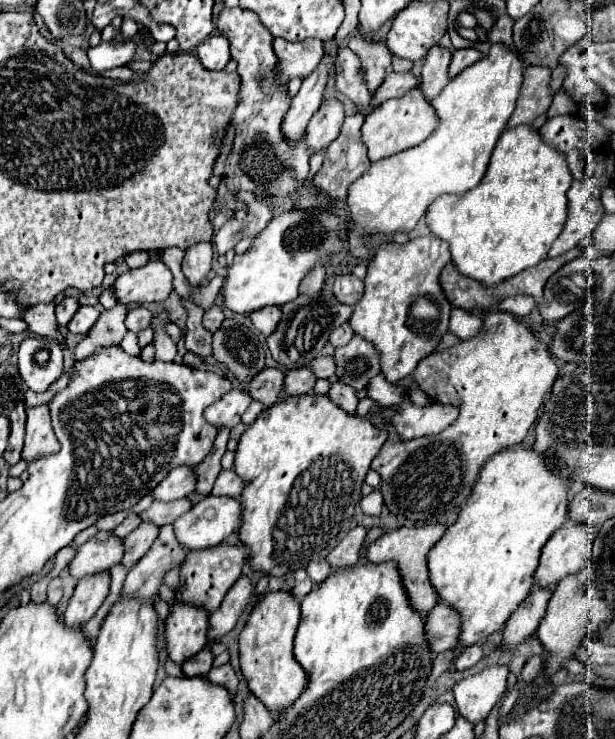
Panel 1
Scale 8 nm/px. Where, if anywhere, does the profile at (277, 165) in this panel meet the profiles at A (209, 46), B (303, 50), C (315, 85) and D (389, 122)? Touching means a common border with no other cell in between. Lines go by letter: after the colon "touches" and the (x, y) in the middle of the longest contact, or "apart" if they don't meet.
A: touches (229, 44)
B: touches (277, 64)
C: touches (280, 126)
D: apart

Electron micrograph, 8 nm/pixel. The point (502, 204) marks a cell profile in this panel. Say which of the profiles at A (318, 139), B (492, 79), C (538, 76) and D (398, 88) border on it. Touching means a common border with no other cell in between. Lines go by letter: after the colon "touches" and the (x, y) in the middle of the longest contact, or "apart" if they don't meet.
A: apart
B: touches (471, 188)
C: touches (518, 125)
D: apart

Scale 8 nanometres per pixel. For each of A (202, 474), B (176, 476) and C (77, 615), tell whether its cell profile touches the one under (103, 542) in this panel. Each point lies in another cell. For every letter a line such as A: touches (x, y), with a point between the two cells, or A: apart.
A: apart
B: apart
C: touches (93, 574)

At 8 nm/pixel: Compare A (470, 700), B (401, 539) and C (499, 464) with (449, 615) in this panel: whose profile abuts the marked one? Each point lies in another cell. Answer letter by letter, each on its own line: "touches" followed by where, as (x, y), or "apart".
A: apart
B: touches (432, 608)
C: touches (458, 614)

